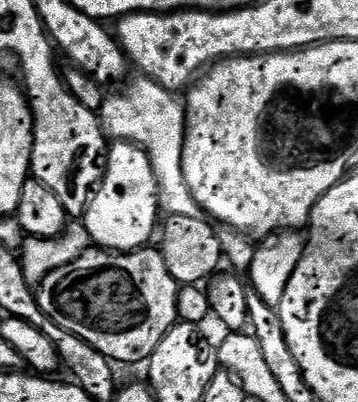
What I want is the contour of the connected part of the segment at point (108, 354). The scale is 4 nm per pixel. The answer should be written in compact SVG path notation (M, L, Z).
M91 246L78 253L75 259L48 272L37 285L37 299L40 310L57 326L83 339L105 359L116 365L142 365L150 360L153 350L161 346L161 338L165 338L167 331L179 320L177 298L180 287L173 274L169 274L165 258L154 247L144 246L138 251L118 252Z

